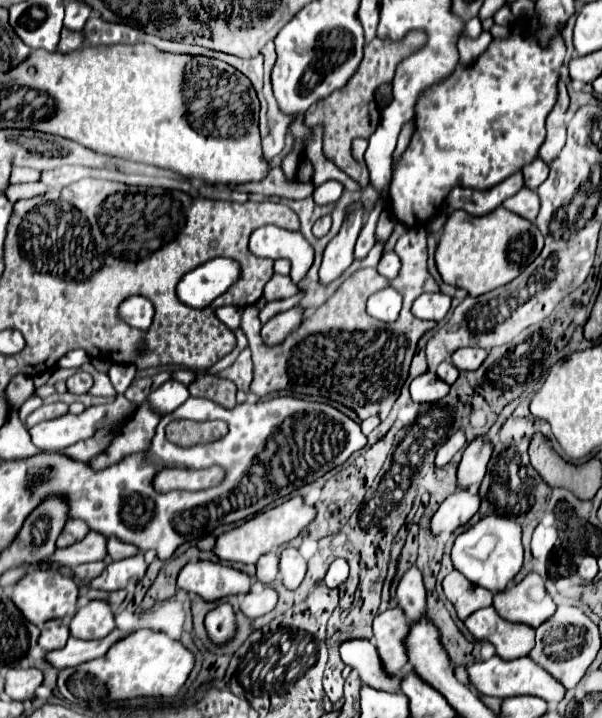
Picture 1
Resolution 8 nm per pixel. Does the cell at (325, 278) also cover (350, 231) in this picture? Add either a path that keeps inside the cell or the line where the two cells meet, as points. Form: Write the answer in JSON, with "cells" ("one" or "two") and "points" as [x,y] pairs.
{"cells":"one","points":[[330,273],[349,240]]}

